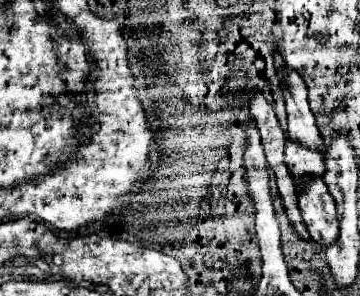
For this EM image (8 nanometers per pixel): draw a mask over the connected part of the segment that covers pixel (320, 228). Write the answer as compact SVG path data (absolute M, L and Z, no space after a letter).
M308 179L298 193L298 203L310 237L326 249L330 241L338 239L338 211L324 181Z

